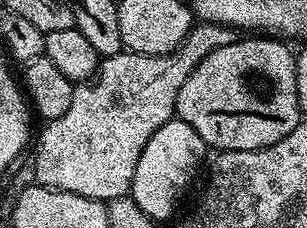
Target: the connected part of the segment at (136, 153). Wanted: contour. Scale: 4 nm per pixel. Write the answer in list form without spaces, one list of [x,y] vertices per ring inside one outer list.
[[[195,23],[192,24],[189,35],[173,53],[145,55],[124,51],[112,57],[102,58],[95,76],[86,83],[75,85],[73,103],[69,103],[69,111],[65,111],[61,119],[53,119],[42,126],[44,129],[39,133],[39,146],[33,149],[36,182],[47,189],[55,189],[58,193],[72,193],[104,203],[128,196],[133,175],[137,171],[137,159],[141,159],[145,143],[153,139],[153,131],[157,131],[157,127],[176,116],[177,95],[185,79],[193,75],[197,63],[201,63],[205,55],[221,48],[222,45],[237,43],[240,39],[241,30],[237,27]]]

